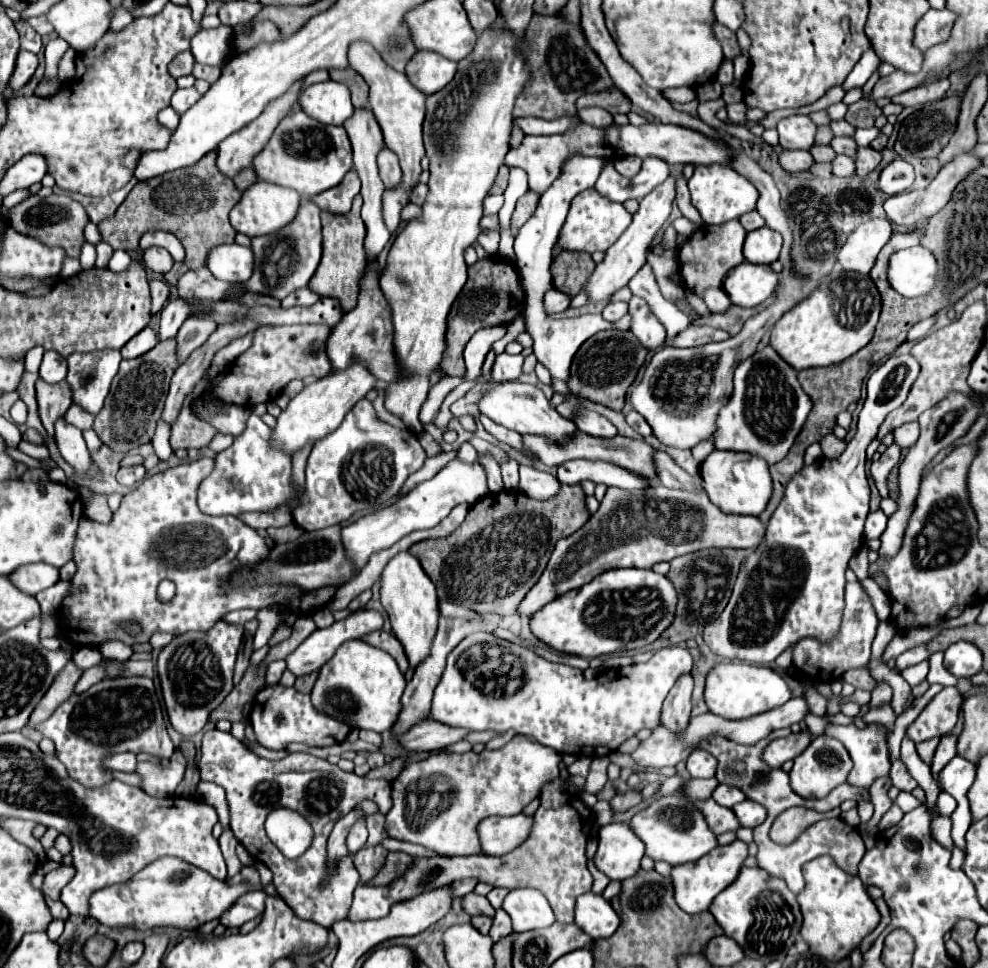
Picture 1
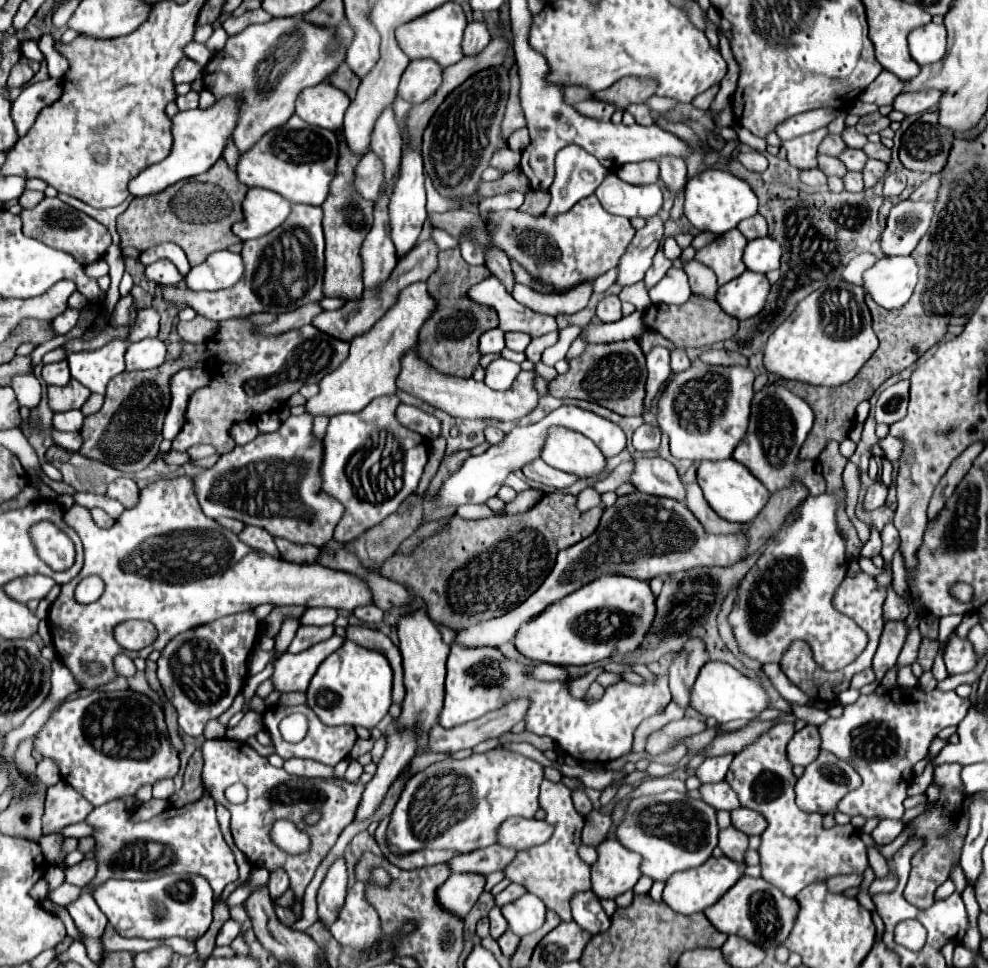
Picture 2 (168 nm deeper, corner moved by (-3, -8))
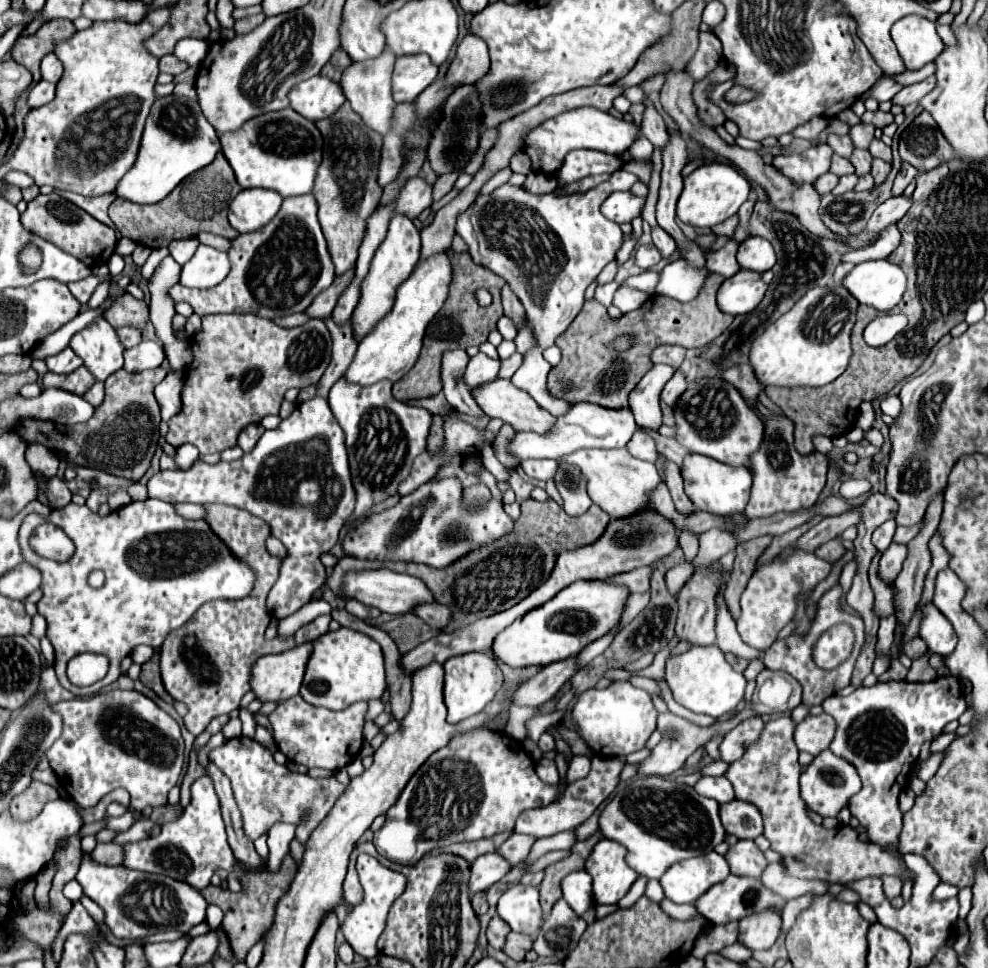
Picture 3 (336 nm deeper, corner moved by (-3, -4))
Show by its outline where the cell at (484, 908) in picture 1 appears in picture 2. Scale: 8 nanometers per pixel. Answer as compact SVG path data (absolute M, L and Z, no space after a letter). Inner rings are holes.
M494 907L494 909L488 913L488 919L490 919L490 935L492 935L494 939L498 939L498 937L508 929L506 919L504 919L504 915L500 913L498 907Z

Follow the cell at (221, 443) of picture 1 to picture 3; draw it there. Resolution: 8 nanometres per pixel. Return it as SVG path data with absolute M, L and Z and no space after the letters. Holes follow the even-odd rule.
M180 445L180 447L176 449L174 463L176 463L176 467L178 467L180 471L186 471L186 469L192 467L192 463L194 463L198 457L200 457L200 453L196 451L196 447L192 447L192 445Z

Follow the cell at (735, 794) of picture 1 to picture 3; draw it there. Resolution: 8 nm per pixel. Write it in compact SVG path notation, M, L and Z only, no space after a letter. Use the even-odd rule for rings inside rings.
M702 777L702 779L694 785L694 789L696 789L696 793L700 793L700 795L704 795L704 797L716 799L720 805L734 799L732 783L730 783L726 777Z

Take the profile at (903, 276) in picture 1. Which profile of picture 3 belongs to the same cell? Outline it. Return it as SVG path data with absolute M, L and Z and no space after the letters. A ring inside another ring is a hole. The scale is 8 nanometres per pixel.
M886 259L864 261L844 277L842 285L858 299L858 303L878 311L890 311L904 295L906 275L898 265Z

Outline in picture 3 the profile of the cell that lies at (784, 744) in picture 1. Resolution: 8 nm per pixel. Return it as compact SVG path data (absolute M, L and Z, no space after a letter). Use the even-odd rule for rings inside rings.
M822 713L818 717L808 715L804 721L800 721L794 729L794 743L800 751L808 751L810 755L820 755L828 745L832 743L836 733L836 723L828 713Z

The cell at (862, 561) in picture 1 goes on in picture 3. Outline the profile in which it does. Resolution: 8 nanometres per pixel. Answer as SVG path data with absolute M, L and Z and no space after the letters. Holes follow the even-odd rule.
M877 551L868 570L868 579L875 597L874 611L883 618L894 613L892 588L878 576L878 565L882 553Z

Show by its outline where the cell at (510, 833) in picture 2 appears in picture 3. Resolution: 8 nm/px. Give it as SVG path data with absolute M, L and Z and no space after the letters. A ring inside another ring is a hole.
M600 755L592 757L592 767L590 767L590 773L586 777L570 783L558 801L552 801L550 805L540 807L540 809L528 809L528 811L524 811L518 817L514 831L516 833L526 833L526 835L532 835L532 837L540 839L540 837L552 837L556 833L576 829L614 791L614 787L620 781L620 771L624 769L624 765L626 765L626 761L622 761L618 757L600 757Z

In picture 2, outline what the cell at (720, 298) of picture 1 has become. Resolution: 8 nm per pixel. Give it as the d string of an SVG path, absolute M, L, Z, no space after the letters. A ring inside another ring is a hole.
M690 261L684 267L686 275L690 277L690 287L694 295L706 297L710 301L716 301L716 293L718 293L718 283L716 283L716 275L712 275L712 271L708 271L708 267Z

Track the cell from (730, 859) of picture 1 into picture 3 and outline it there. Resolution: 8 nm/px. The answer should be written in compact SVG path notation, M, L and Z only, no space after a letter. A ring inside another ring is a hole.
M716 851L700 857L684 859L668 867L660 877L660 885L666 897L674 903L694 903L712 885L724 881L730 875L728 863Z

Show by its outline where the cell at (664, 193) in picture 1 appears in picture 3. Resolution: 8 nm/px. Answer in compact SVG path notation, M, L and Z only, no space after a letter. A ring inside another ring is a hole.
M640 245L638 247L638 251L636 251L636 263L642 269L650 269L650 267L658 265L660 261L662 261L662 255L660 255L660 251L654 245Z

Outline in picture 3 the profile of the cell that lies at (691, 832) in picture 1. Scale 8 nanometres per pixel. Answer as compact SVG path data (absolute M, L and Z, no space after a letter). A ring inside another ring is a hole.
M656 775L622 781L600 813L598 829L602 837L624 845L628 851L626 863L648 879L660 879L660 875L676 861L712 851L726 835L714 799L698 795L690 785Z

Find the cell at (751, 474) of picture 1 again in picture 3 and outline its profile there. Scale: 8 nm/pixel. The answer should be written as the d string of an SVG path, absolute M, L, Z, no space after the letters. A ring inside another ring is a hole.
M688 453L680 469L682 469L686 495L692 499L696 509L702 509L714 515L730 515L730 513L744 511L750 497L750 487L752 487L752 475L748 469L724 465L720 461L714 461L698 453Z

